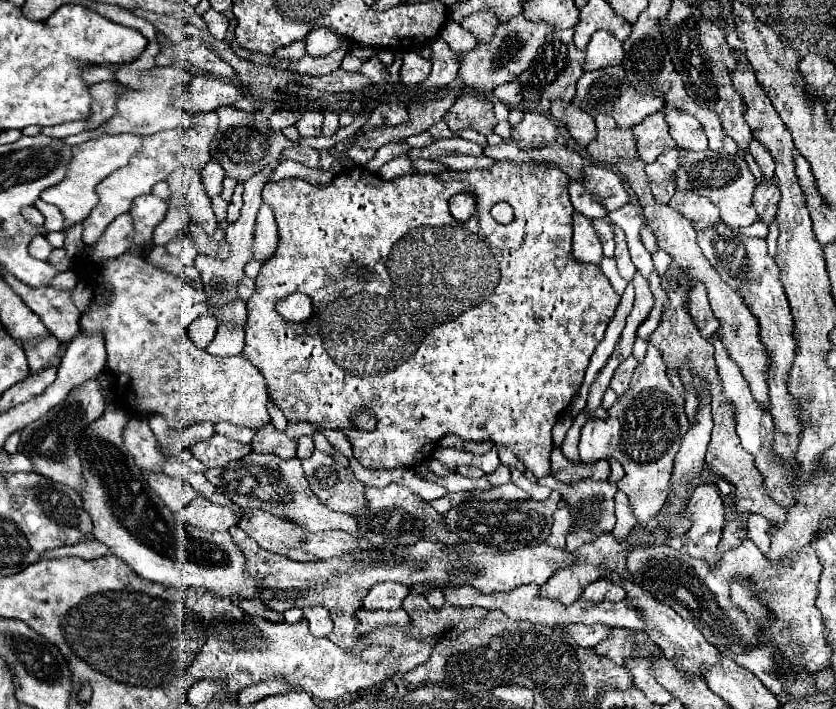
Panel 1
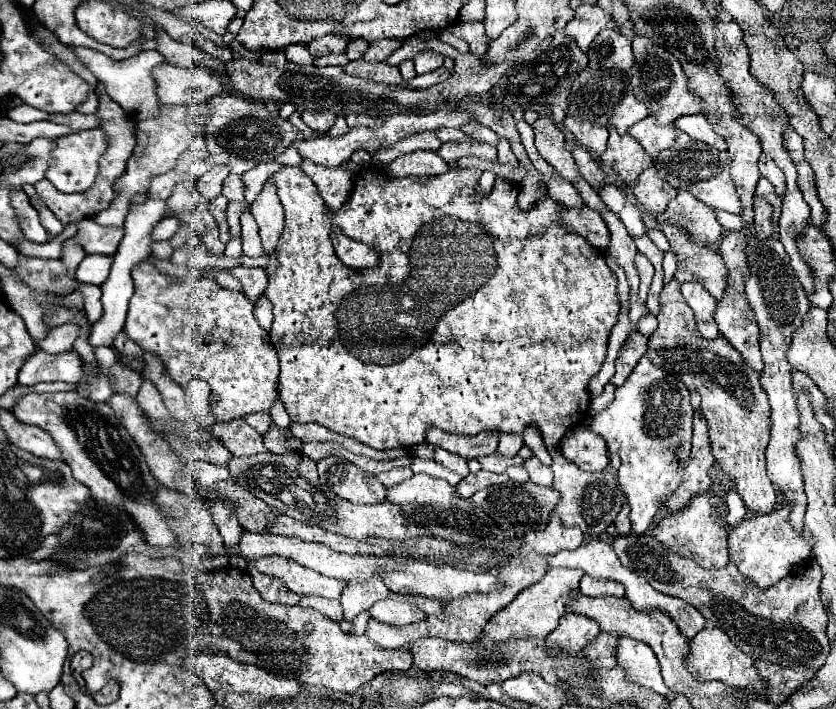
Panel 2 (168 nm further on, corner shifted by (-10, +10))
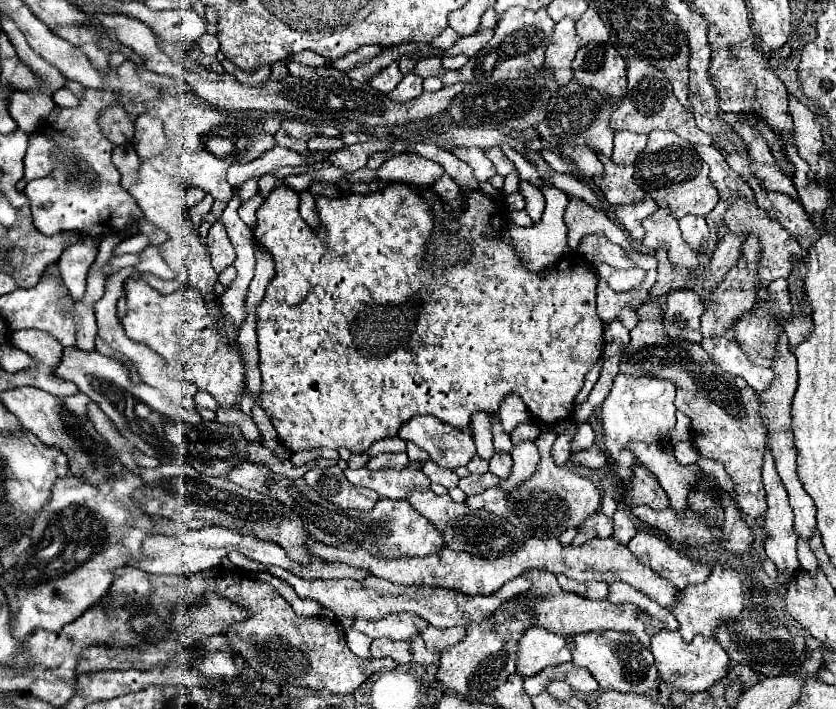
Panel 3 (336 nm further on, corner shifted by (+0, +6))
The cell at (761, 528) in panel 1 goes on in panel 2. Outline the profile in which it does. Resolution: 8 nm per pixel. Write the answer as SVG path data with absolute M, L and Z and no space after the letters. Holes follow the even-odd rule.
M731 490L729 494L727 494L727 516L725 516L725 522L733 528L735 524L739 524L739 520L743 520L745 518L745 514L747 514L747 510L745 510L745 504L743 504L743 500L739 498L739 494L735 492L735 490Z

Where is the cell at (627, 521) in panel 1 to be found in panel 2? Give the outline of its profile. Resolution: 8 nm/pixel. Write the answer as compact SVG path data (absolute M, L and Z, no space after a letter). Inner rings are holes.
M623 504L623 508L621 508L621 512L617 514L617 518L613 520L613 524L615 524L615 528L617 528L617 534L629 534L631 532L631 522L629 522L629 506L627 504Z

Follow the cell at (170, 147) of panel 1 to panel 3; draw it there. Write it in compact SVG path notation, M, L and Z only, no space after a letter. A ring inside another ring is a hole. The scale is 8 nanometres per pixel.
M139 114L135 118L134 124L133 146L141 160L153 158L155 154L163 152L163 146L167 146L167 138L163 134L159 118L153 118L149 114Z

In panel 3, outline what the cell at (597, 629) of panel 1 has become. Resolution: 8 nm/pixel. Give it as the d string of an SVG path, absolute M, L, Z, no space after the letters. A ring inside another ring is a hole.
M533 626L519 640L517 672L521 676L535 676L547 666L557 666L571 660L571 636L555 634L543 626Z

